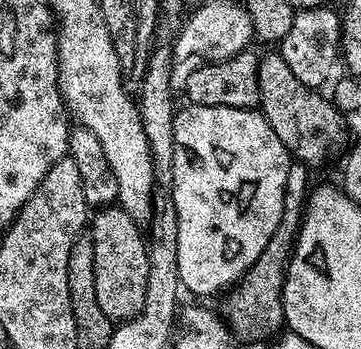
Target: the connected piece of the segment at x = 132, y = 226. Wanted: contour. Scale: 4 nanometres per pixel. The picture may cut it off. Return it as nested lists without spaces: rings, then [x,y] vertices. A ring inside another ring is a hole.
[[[102,207],[93,214],[92,220],[88,225],[88,232],[92,239],[92,255],[94,256],[94,274],[96,275],[96,295],[94,304],[98,306],[101,316],[108,318],[115,323],[130,321],[133,317],[138,317],[144,307],[144,295],[148,291],[148,241],[144,233],[138,229],[139,222],[128,215],[120,207]]]

